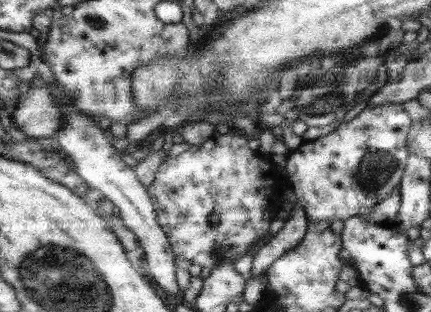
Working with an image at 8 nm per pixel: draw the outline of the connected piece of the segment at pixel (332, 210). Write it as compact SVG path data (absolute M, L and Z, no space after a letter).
M387 104L363 109L354 119L340 125L331 133L312 141L304 141L297 148L289 150L286 164L281 170L286 171L290 188L295 192L298 203L306 211L309 222L346 221L352 217L367 216L370 210L401 184L404 176L404 162L408 156L406 138L409 136L413 120L402 104Z

